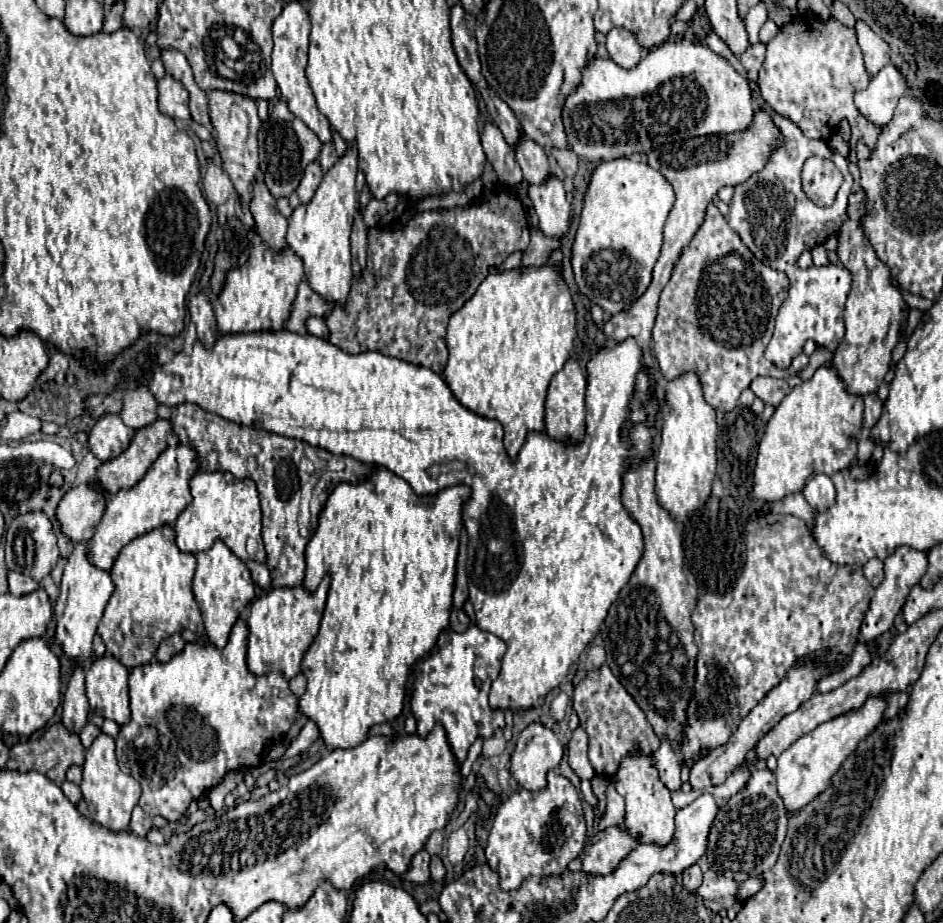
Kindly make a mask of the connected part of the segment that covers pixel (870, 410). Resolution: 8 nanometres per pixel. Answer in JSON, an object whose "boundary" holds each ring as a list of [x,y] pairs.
{"boundary":[[[866,395],[864,397],[864,419],[862,419],[862,427],[864,429],[872,429],[882,413],[882,401],[878,399],[878,395]]]}

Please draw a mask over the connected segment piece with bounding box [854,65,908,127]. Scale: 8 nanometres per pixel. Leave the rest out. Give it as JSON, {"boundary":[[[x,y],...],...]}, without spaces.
{"boundary":[[[886,65],[876,77],[870,79],[870,85],[854,95],[858,111],[870,123],[884,127],[896,109],[896,103],[902,95],[908,93],[908,85],[900,71],[894,65]]]}

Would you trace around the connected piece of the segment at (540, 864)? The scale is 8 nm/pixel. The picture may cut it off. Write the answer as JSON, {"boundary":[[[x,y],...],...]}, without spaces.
{"boundary":[[[556,771],[548,773],[548,785],[546,789],[540,789],[536,793],[520,789],[514,791],[496,811],[494,825],[488,835],[486,843],[486,861],[488,865],[498,873],[500,877],[500,889],[502,891],[514,891],[522,885],[522,881],[530,875],[560,875],[566,871],[568,863],[576,859],[584,847],[586,841],[586,823],[582,815],[582,803],[578,799],[576,789],[568,779],[558,775]]]}

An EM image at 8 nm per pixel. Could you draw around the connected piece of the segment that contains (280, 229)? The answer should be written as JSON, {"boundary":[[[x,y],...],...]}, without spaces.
{"boundary":[[[258,181],[252,191],[252,203],[250,203],[250,213],[256,221],[258,235],[266,243],[268,249],[272,251],[284,251],[288,247],[284,235],[286,235],[286,219],[278,213],[276,209],[276,199],[270,195],[268,187]]]}

